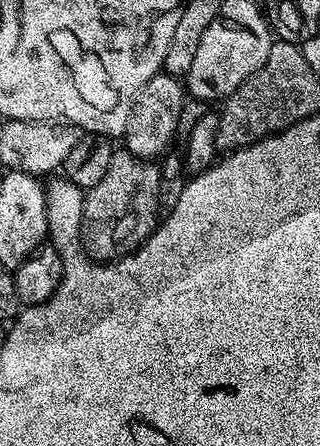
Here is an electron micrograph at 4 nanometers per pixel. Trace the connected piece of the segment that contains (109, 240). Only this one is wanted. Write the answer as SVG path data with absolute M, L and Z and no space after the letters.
M127 149L115 150L108 161L108 173L104 173L104 181L85 192L81 236L82 247L91 260L109 265L123 259L125 255L133 255L154 232L160 214L158 215L158 171L153 165L153 162L139 159Z

